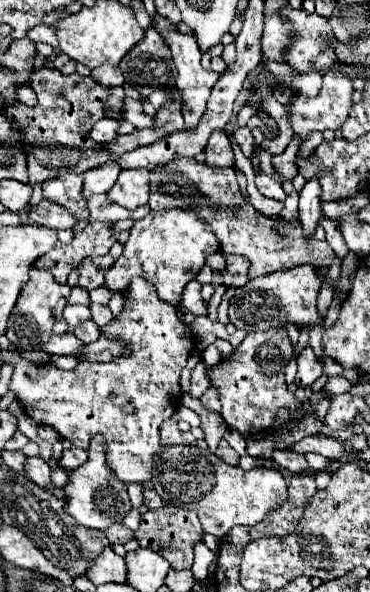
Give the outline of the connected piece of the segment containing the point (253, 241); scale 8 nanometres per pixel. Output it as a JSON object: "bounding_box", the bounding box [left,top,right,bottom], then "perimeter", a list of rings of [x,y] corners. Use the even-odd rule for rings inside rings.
{"bounding_box":[151,158,335,278],"perimeter":[[[175,158],[163,168],[167,170],[167,180],[151,180],[151,210],[161,212],[177,208],[197,212],[211,226],[223,254],[241,254],[249,258],[249,278],[289,270],[301,264],[309,264],[313,268],[331,266],[335,258],[331,246],[327,242],[319,242],[315,236],[307,238],[299,218],[287,222],[283,216],[267,216],[253,208],[249,198],[241,192],[233,168],[209,168],[195,158]]]}

